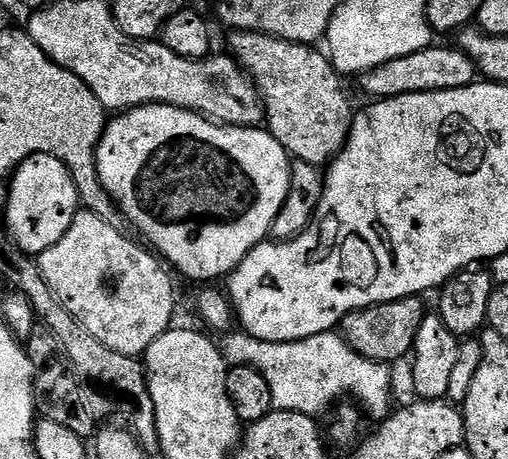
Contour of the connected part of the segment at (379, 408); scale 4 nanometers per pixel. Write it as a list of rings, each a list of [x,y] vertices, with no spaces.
[[[230,330],[220,337],[219,347],[230,365],[248,364],[250,368],[257,368],[263,378],[267,378],[273,406],[278,412],[302,412],[317,418],[320,412],[334,407],[333,400],[341,402],[352,398],[366,413],[369,411],[374,416],[374,421],[380,422],[390,415],[389,399],[393,396],[390,365],[365,358],[336,331],[315,334],[299,342],[272,344],[243,330]]]

